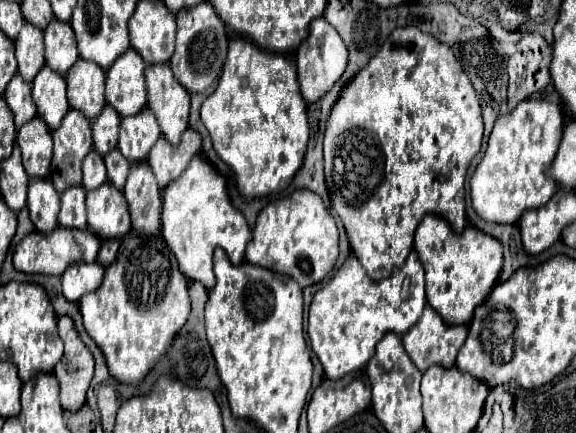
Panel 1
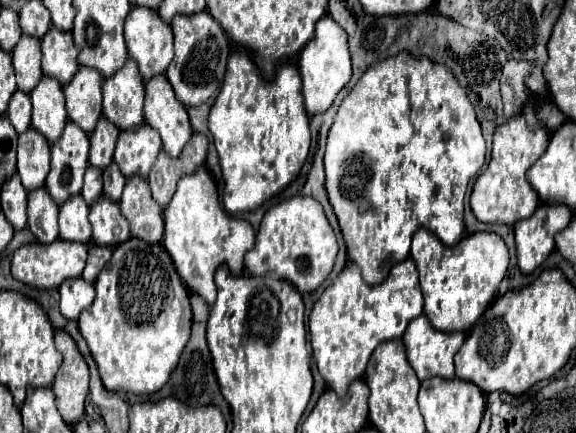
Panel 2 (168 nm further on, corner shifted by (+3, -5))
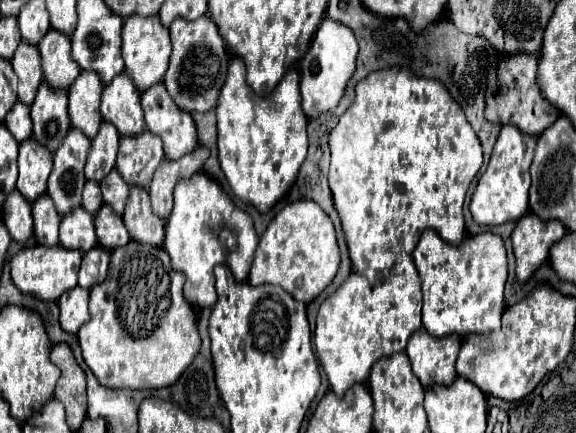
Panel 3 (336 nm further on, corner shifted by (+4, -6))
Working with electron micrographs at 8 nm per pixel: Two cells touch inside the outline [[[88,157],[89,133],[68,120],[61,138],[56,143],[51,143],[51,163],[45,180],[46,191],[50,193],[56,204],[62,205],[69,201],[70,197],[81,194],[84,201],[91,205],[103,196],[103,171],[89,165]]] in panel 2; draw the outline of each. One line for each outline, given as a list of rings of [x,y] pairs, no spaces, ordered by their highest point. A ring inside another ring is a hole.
[[[68,120],[61,138],[51,143],[51,163],[45,180],[46,191],[56,204],[81,194],[88,157],[89,133]]]
[[[89,165],[83,177],[81,195],[84,201],[91,205],[103,196],[103,171],[96,166]]]

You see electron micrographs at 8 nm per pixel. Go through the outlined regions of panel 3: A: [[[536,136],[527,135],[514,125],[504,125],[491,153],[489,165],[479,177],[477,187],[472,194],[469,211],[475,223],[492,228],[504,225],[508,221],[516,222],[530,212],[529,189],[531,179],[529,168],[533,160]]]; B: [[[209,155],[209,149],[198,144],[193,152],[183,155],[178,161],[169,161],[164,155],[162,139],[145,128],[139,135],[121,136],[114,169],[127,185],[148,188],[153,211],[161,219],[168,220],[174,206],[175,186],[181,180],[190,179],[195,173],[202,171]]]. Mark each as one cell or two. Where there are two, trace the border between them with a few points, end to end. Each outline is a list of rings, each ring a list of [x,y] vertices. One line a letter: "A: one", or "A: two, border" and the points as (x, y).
A: one
B: two, border (164, 157), (155, 169), (148, 188)

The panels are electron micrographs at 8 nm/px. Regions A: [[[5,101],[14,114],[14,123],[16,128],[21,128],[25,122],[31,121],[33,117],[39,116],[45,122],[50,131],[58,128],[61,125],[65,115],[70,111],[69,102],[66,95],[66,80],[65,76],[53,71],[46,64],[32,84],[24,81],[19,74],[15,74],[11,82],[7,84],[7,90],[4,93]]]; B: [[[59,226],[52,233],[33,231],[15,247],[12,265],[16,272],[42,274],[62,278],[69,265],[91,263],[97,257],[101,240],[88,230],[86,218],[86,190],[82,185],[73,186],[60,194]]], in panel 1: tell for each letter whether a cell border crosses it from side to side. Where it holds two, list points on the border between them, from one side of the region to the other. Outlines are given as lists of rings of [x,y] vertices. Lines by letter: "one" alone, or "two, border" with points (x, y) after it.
A: two, border (32, 84), (31, 98), (36, 107), (37, 115)
B: two, border (59, 226), (73, 228), (87, 229)

